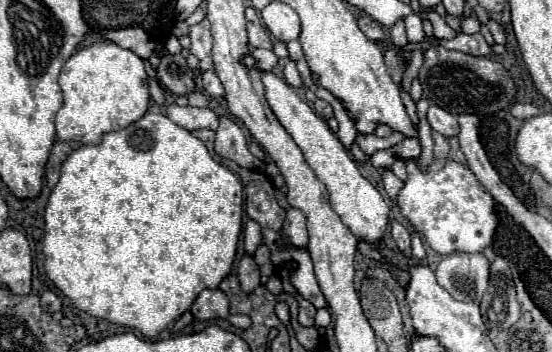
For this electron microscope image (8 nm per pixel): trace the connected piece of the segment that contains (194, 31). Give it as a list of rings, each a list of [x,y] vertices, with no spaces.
[[[204,18],[200,24],[192,26],[190,28],[190,40],[192,40],[192,46],[190,46],[190,52],[200,60],[198,64],[198,70],[200,74],[206,72],[206,70],[212,70],[214,72],[214,62],[212,62],[212,34],[210,34],[210,22]]]

